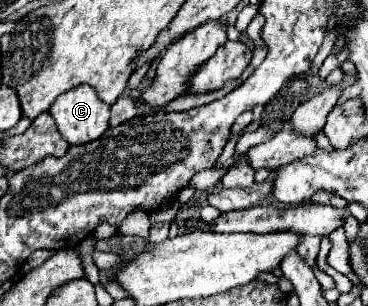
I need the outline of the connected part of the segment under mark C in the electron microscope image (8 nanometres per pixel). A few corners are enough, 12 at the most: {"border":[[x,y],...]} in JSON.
{"border":[[89,84],[51,104],[69,144],[93,142],[109,124],[109,106]]}

